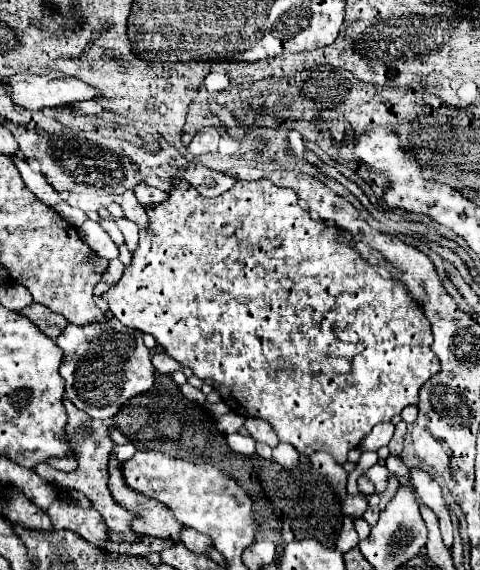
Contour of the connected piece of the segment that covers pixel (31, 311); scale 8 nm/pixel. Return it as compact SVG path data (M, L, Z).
M31 304L27 308L21 310L27 318L31 320L37 320L41 332L45 332L49 338L57 338L59 332L67 326L67 320L63 320L63 316L51 312L49 308L43 308L43 304Z

